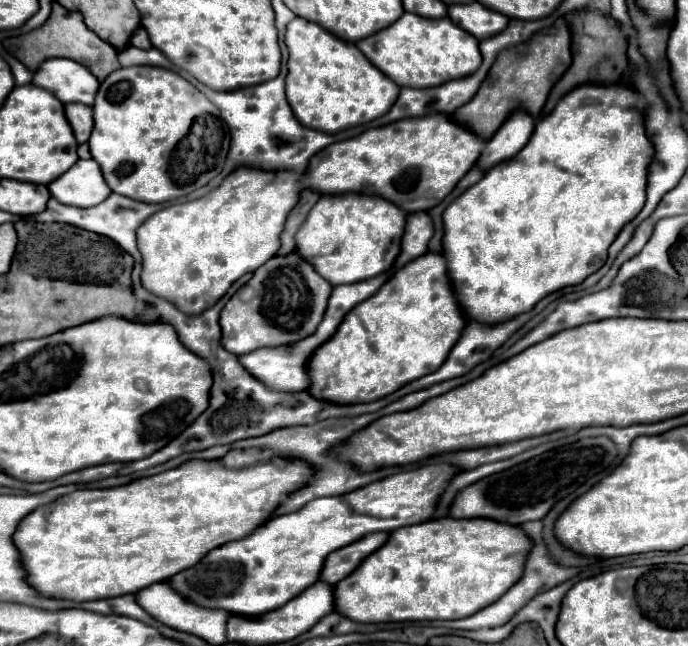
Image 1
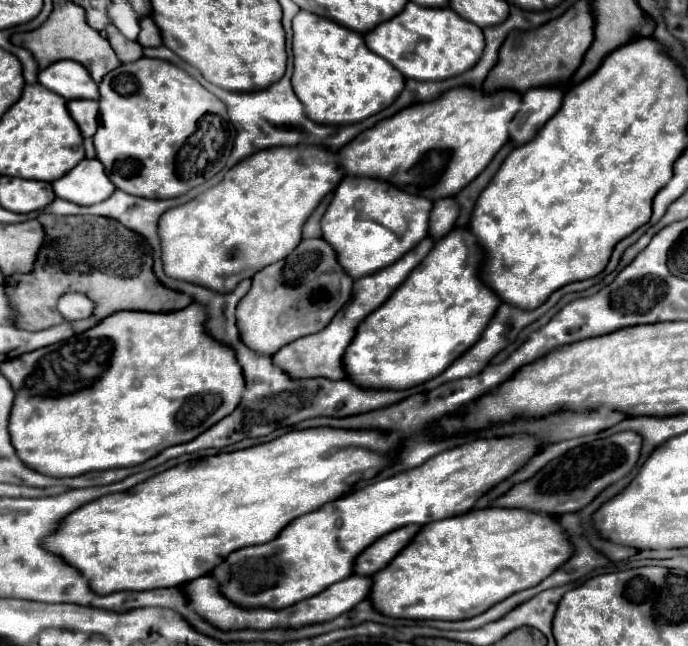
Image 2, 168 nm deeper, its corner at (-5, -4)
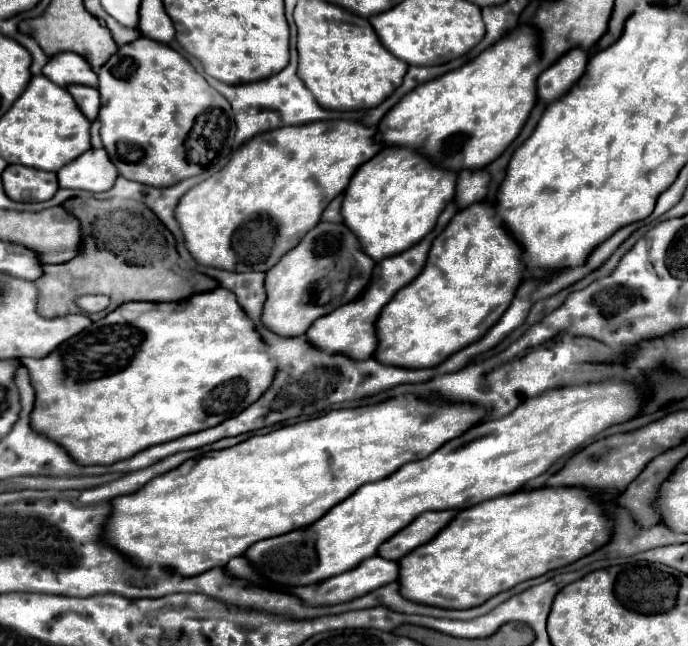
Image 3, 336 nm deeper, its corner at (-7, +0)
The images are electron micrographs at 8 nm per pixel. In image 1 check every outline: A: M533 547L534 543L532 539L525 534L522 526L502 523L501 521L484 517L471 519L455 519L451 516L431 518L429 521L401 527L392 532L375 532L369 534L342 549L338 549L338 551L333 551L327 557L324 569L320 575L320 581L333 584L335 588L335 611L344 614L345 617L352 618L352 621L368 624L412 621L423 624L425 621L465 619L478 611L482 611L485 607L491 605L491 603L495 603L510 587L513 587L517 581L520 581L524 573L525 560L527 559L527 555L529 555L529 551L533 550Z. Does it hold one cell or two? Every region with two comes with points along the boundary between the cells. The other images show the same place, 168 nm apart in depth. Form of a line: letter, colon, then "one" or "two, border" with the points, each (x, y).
A: two, border (390, 532), (387, 540), (371, 552), (350, 573), (333, 585)

